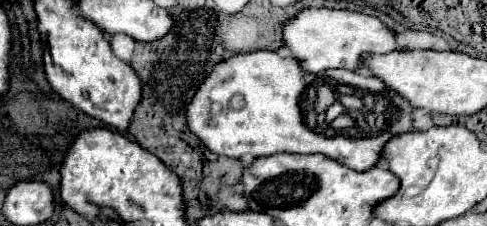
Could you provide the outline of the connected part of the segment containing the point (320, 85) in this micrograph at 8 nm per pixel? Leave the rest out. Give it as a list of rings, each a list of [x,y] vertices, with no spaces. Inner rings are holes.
[[[251,52],[251,54],[235,54],[235,58],[227,58],[227,62],[217,62],[213,70],[203,78],[201,86],[189,100],[187,106],[187,126],[201,138],[207,150],[215,154],[223,154],[229,158],[239,158],[241,154],[251,156],[271,156],[277,152],[289,154],[325,154],[349,166],[353,170],[367,170],[377,164],[381,146],[399,132],[413,130],[411,114],[413,108],[397,94],[393,94],[381,80],[367,76],[357,76],[347,70],[325,70],[321,74],[309,74],[299,68],[299,62],[293,56],[277,56],[277,52]],[[339,86],[355,86],[359,90],[367,90],[367,100],[363,100],[361,110],[351,110],[349,114],[341,114],[335,118],[335,126],[331,126],[325,118],[329,102],[339,94]]]

